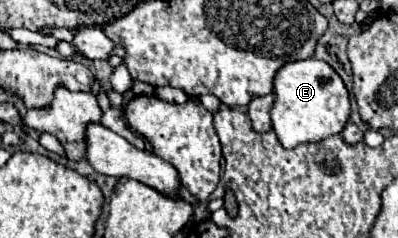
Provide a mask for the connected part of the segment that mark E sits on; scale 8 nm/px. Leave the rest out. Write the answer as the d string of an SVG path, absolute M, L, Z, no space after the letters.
M318 58L296 60L282 66L274 80L276 104L272 108L272 128L284 148L296 148L314 140L340 134L350 118L350 96L342 78L330 64Z

